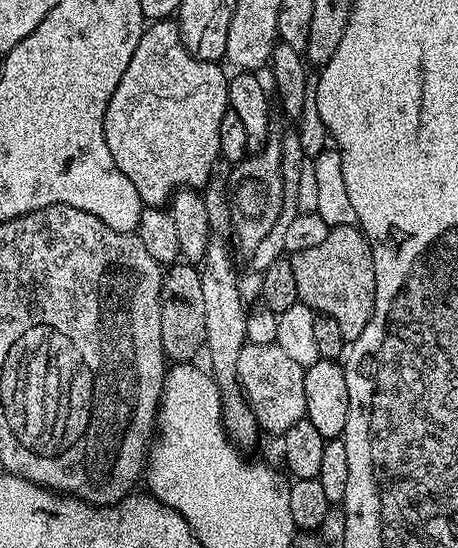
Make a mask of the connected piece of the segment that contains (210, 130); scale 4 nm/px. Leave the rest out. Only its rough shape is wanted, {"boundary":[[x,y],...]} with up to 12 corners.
{"boundary":[[175,19],[145,27],[106,146],[141,205],[203,189],[230,111]]}

